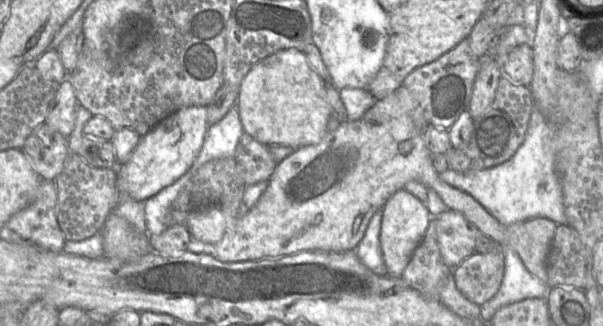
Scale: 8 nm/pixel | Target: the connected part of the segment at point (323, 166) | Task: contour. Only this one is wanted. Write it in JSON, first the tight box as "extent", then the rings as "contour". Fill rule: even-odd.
{"extent":[215,86,557,284],"contour":[[[400,86],[389,96],[375,104],[356,121],[345,121],[333,132],[327,132],[315,145],[295,151],[280,162],[264,193],[249,210],[243,210],[233,226],[216,244],[215,258],[222,262],[240,262],[262,258],[280,258],[302,251],[344,252],[355,251],[363,238],[374,213],[409,181],[418,181],[434,190],[449,210],[461,213],[481,233],[501,247],[510,247],[521,258],[534,276],[547,284],[547,259],[557,224],[544,217],[536,217],[511,225],[501,224],[469,194],[452,187],[440,179],[432,162],[432,153],[426,147],[422,132],[415,126],[412,115],[414,100],[410,92]]]}

